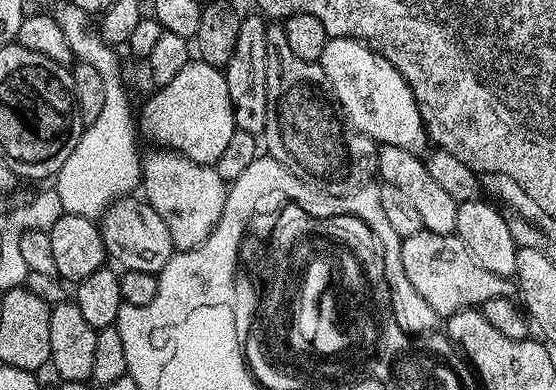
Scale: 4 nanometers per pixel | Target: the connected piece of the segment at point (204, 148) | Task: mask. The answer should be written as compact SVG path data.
M200 58L191 59L189 64L172 78L172 82L161 85L150 96L150 101L143 106L142 112L146 117L140 124L146 127L146 132L154 136L155 145L171 152L181 152L192 162L197 164L217 165L220 154L224 154L234 133L234 115L232 114L232 98L228 98L228 82L226 73L221 68L213 68Z

